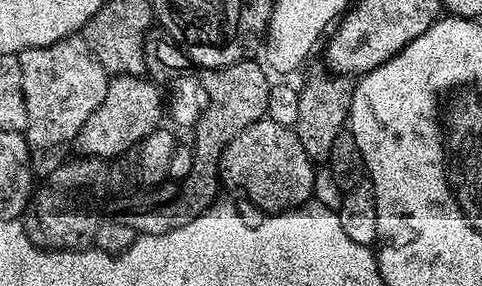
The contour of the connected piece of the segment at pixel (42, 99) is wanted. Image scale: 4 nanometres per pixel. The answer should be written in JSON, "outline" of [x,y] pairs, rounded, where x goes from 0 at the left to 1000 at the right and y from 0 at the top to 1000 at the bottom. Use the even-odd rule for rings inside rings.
{"outline":[[[164,119],[143,122],[104,157],[56,164],[39,182],[46,227],[46,325],[54,339],[58,451],[54,483],[68,531],[116,528],[151,497],[178,437],[187,395],[220,339],[226,259]]]}

